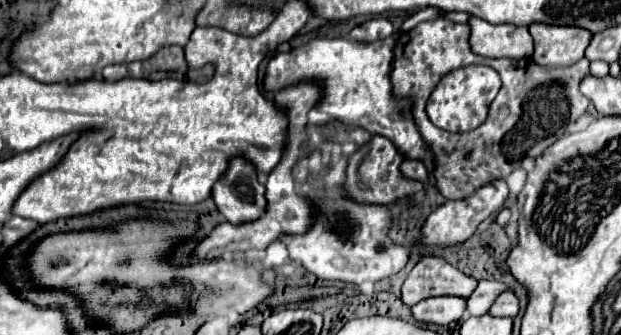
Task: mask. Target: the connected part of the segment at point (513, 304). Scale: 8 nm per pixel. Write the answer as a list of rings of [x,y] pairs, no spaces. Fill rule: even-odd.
[[[510,291],[500,295],[496,303],[490,309],[490,315],[504,315],[504,317],[516,317],[518,315],[518,297]]]

